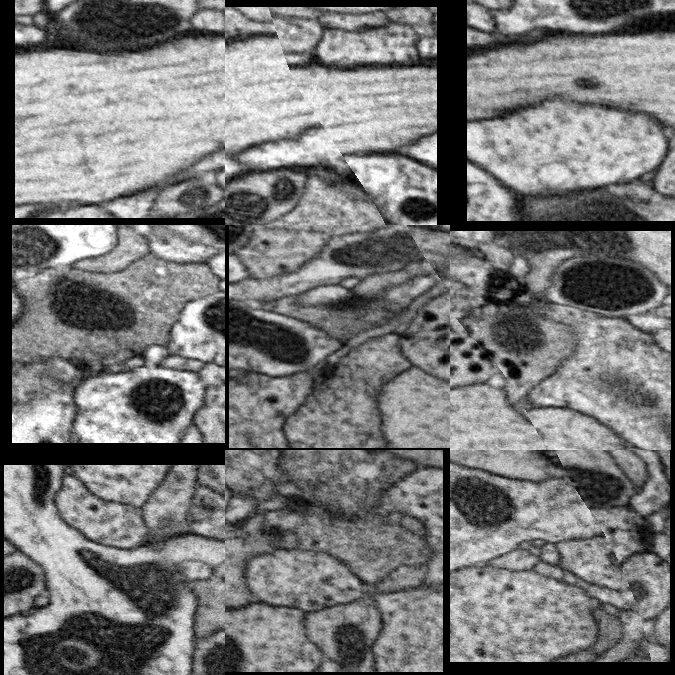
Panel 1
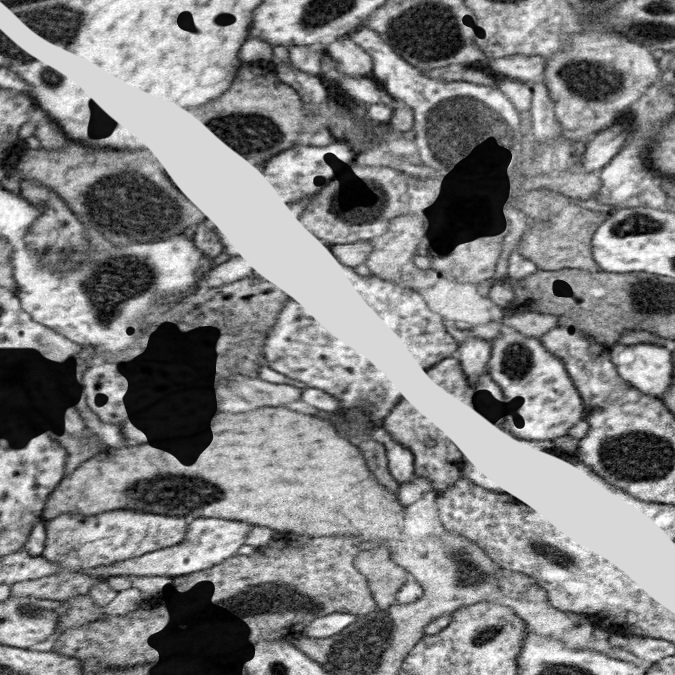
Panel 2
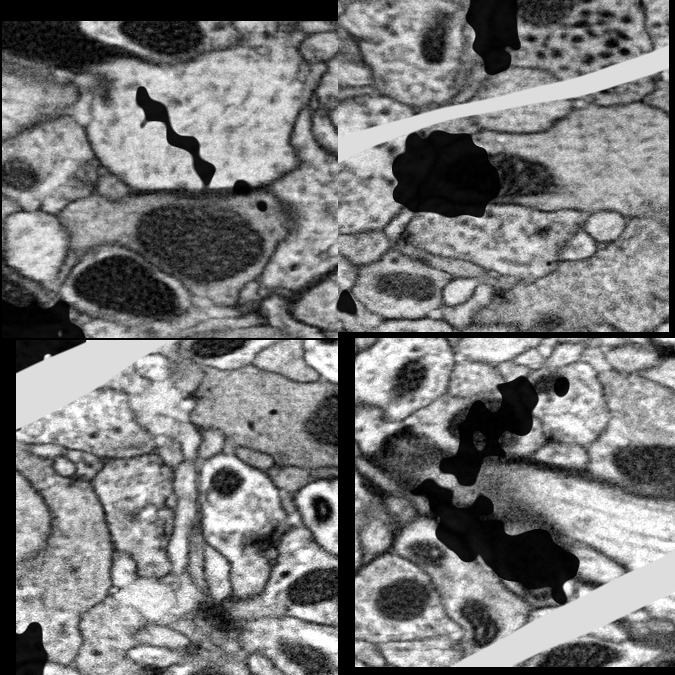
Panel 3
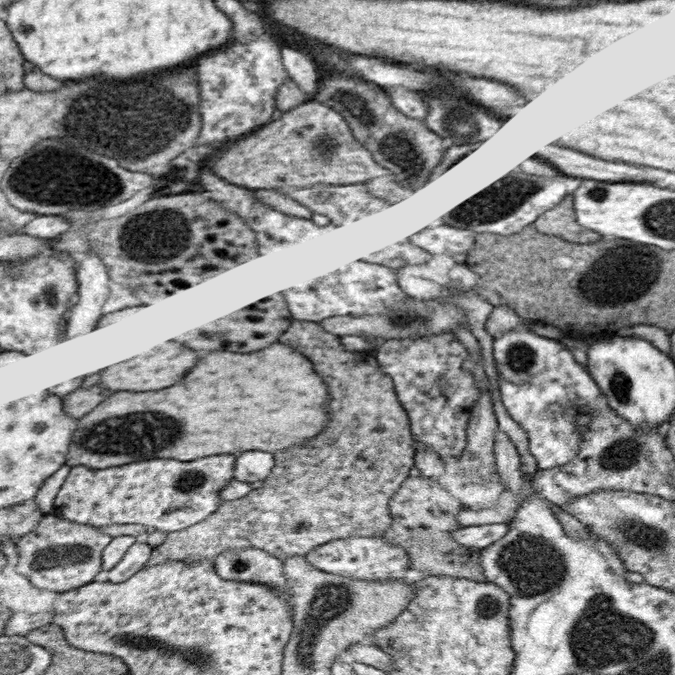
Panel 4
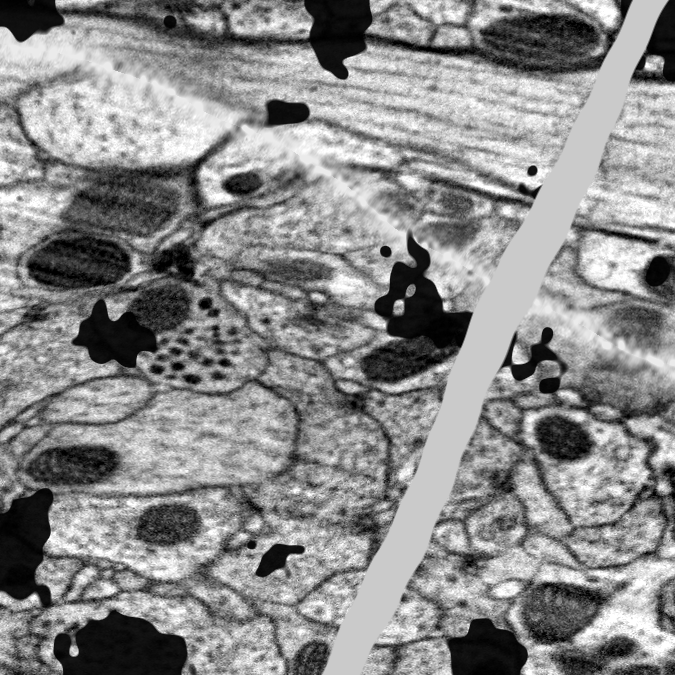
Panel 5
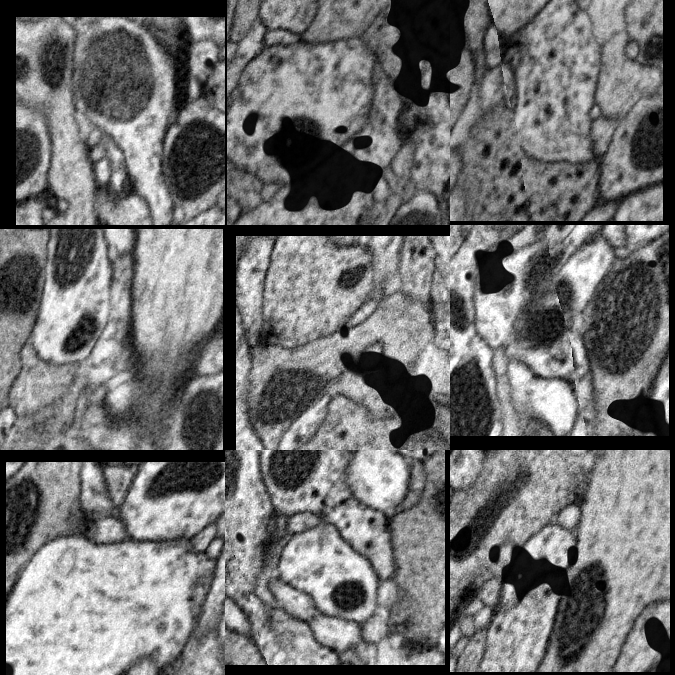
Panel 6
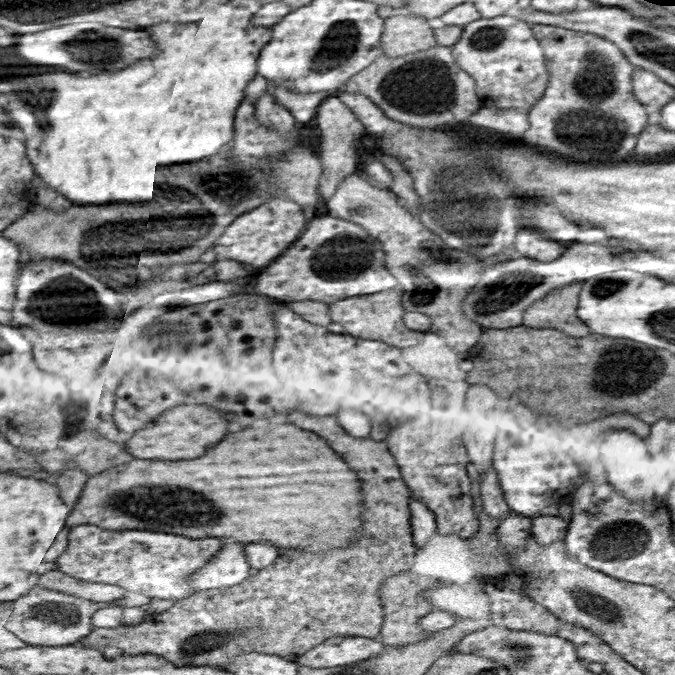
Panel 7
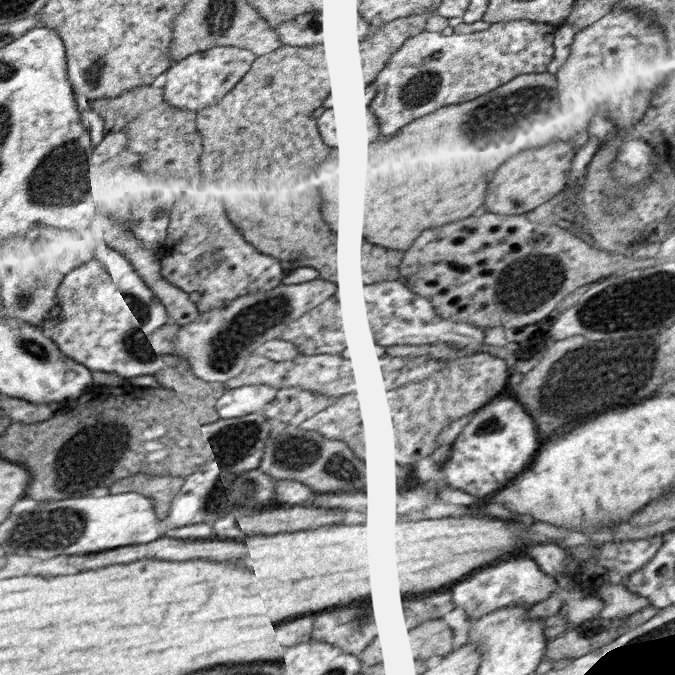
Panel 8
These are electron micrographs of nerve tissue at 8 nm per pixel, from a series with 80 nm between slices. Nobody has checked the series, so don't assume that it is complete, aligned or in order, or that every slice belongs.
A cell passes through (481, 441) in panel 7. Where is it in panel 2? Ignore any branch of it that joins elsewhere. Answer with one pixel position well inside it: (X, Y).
(474, 353)

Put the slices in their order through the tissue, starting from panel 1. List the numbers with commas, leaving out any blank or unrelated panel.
1, 5, 8, 4, 3, 7, 6, 2

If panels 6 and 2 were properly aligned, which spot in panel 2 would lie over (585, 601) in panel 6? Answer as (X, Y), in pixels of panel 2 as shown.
(174, 493)

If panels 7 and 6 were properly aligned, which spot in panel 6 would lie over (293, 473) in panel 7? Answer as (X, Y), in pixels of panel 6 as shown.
(660, 528)

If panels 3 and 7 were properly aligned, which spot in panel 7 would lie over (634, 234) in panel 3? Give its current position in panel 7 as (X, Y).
(284, 558)

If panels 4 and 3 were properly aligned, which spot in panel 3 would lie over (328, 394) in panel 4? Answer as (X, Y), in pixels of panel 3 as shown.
(37, 512)

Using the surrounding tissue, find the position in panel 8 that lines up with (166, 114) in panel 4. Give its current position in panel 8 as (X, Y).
(554, 401)

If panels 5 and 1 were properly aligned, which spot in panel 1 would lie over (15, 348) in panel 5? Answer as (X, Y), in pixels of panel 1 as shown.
(652, 374)

